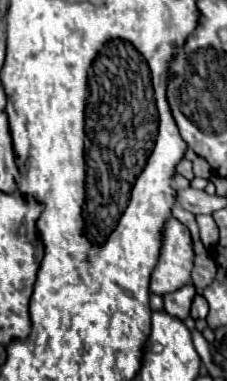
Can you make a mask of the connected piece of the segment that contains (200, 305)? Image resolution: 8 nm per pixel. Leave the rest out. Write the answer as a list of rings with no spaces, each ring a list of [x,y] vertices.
[[[196,296],[192,302],[192,318],[206,318],[208,314],[208,302],[204,300],[204,296]]]

